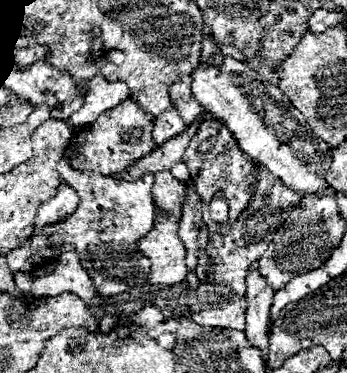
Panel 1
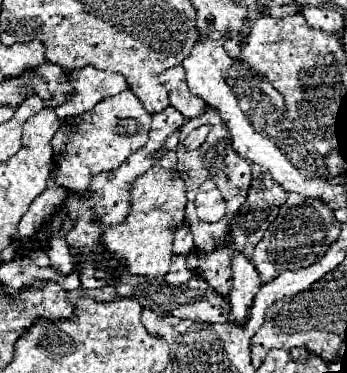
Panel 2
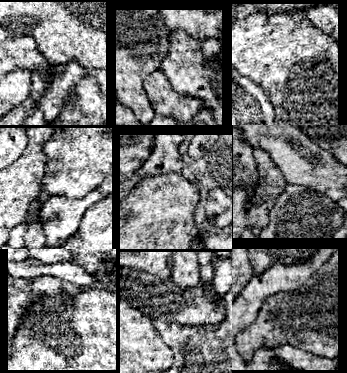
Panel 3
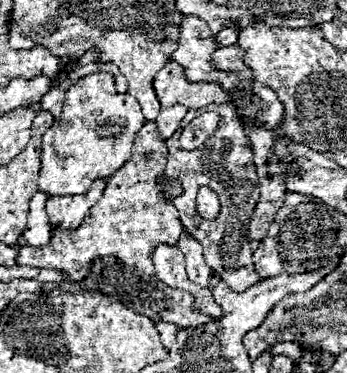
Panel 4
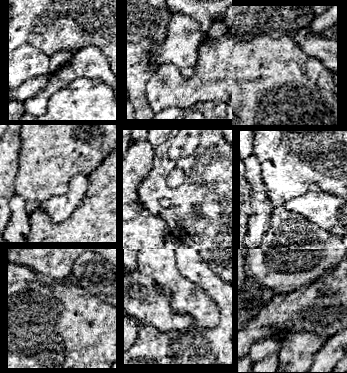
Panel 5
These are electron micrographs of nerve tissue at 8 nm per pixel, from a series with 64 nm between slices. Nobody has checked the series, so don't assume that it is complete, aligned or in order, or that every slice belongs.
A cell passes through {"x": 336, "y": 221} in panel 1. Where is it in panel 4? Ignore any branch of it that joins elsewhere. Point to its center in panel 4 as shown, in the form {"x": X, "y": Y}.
{"x": 305, "y": 236}

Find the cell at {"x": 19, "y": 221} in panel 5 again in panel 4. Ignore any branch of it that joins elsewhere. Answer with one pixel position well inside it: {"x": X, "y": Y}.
{"x": 39, "y": 232}

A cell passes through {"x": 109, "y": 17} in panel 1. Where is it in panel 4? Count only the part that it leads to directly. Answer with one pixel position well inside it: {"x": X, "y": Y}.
{"x": 84, "y": 5}

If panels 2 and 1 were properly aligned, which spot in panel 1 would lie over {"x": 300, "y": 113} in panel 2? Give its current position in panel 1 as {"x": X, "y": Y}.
{"x": 311, "y": 111}

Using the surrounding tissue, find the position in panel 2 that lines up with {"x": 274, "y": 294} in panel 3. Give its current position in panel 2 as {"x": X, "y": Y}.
{"x": 281, "y": 299}

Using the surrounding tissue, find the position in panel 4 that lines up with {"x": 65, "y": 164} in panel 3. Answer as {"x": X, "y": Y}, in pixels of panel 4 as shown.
{"x": 66, "y": 160}

